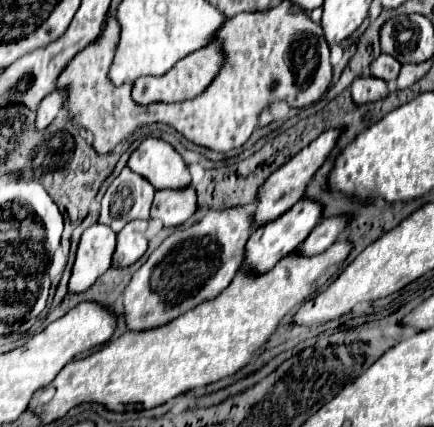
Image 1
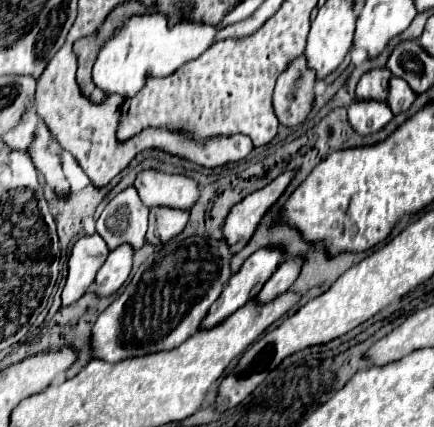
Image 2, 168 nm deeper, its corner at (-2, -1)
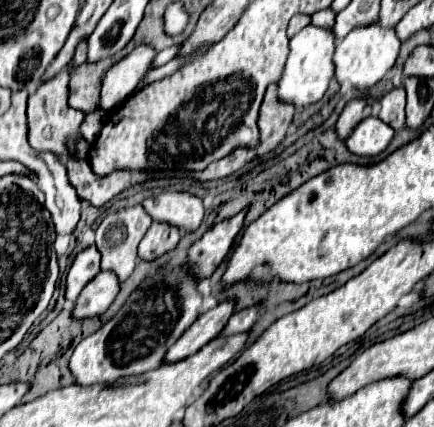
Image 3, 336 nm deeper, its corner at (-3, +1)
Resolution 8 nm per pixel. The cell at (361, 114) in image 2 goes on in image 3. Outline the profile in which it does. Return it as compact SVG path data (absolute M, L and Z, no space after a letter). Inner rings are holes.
M368 117L356 125L352 137L346 141L346 147L350 153L360 157L376 157L390 145L392 135L392 127L382 123L378 117Z

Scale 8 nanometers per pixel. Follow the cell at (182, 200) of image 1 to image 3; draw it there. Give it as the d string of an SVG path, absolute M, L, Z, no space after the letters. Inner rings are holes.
M152 223L152 227L148 229L148 233L144 235L144 239L140 241L138 247L138 257L142 261L154 261L158 257L162 257L164 253L172 251L180 241L180 231L172 229L170 225L164 223Z

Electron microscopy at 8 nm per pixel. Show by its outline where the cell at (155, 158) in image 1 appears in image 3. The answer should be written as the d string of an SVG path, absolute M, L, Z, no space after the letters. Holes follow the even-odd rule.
M166 191L154 199L146 199L142 205L154 221L174 225L180 233L196 231L204 219L202 201L190 193Z

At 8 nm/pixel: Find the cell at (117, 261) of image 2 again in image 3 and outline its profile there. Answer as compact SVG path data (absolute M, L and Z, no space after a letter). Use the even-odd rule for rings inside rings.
M100 271L80 293L74 309L72 309L72 317L74 319L90 319L96 315L102 315L110 303L114 301L114 297L118 295L120 285L116 285L116 279L112 277L112 273L104 273Z

